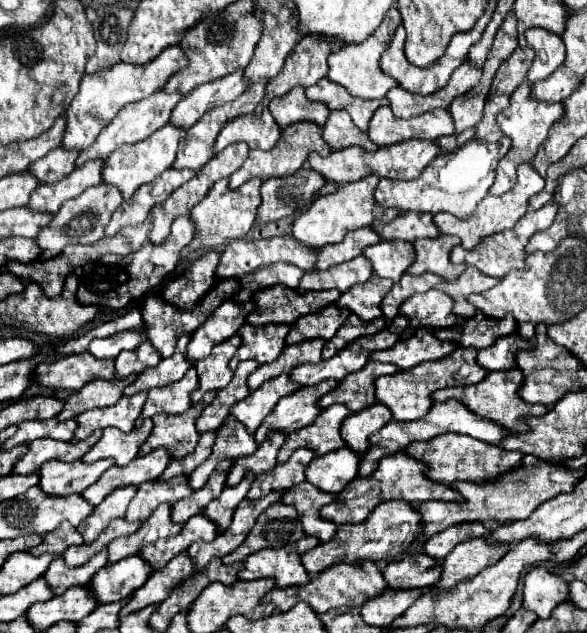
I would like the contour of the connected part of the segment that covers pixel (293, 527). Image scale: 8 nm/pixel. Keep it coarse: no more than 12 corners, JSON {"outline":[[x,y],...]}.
{"outline":[[275,503],[257,517],[243,545],[223,557],[242,562],[265,547],[305,537],[299,513]]}

